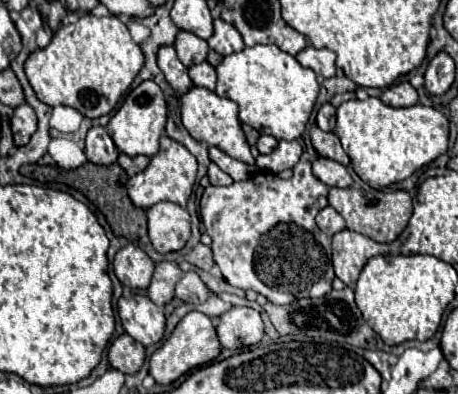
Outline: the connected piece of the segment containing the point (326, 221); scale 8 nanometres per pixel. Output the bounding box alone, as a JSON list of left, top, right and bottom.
[317,206,345,236]

